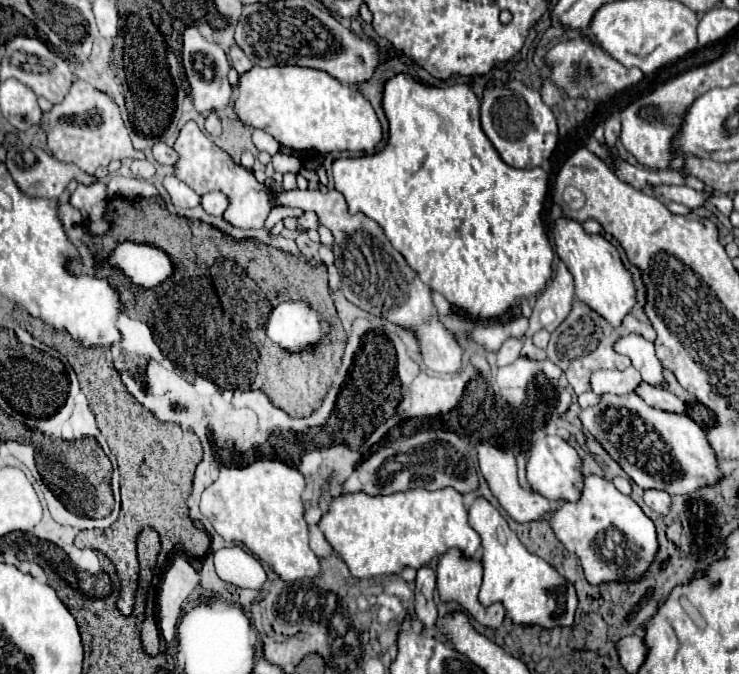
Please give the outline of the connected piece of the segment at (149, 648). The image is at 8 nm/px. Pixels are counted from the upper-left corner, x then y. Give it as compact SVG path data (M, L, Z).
M156 621L142 623L142 645L144 645L144 651L152 657L156 657L160 653L160 635L158 635Z

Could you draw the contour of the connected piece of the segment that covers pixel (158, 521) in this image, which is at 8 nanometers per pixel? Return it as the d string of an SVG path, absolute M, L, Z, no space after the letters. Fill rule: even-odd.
M72 341L72 349L66 351L64 355L68 355L68 361L72 363L80 387L86 393L88 401L90 401L90 409L96 415L96 423L98 429L102 431L102 435L106 437L110 451L116 455L118 459L118 469L120 469L120 485L122 485L122 511L118 515L118 519L112 523L112 527L108 529L90 529L90 531L80 531L76 535L76 547L90 547L96 549L100 553L104 553L106 557L110 557L110 561L116 567L116 573L120 577L122 589L118 595L118 609L122 615L130 615L132 607L134 607L134 595L136 595L136 585L138 585L138 561L136 561L136 535L144 529L144 527L152 527L160 533L160 541L162 541L162 555L172 555L174 551L184 549L186 555L190 557L204 557L210 551L210 537L204 529L198 529L192 519L188 517L188 507L186 507L186 497L192 491L192 479L194 479L194 469L202 459L202 445L200 439L196 437L196 433L192 431L184 431L180 425L176 423L162 423L154 417L154 413L148 413L148 409L144 409L144 405L140 405L130 393L128 389L124 389L124 383L120 381L118 371L114 369L112 363L112 353L106 349L98 349L98 347L84 347L78 341Z

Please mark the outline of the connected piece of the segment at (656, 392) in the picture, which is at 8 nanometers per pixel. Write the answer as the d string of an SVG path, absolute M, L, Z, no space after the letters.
M640 381L634 391L636 391L636 395L640 395L650 407L664 409L664 411L674 411L674 413L686 413L686 407L688 407L686 401L682 401L680 397L668 393L666 389L656 389L654 385L644 385L644 381Z

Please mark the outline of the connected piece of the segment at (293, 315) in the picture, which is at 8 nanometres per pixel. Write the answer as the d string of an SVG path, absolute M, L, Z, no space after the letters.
M282 303L274 307L266 325L268 337L290 351L314 345L324 331L328 331L328 325L320 321L320 315L308 303Z

